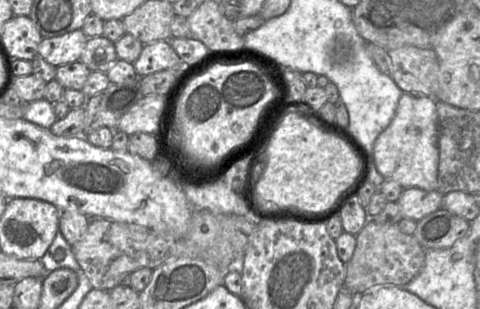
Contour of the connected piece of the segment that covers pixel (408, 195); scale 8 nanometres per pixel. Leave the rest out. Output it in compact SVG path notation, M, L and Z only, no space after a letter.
M404 188L398 201L404 218L419 221L443 206L443 195L437 190Z

